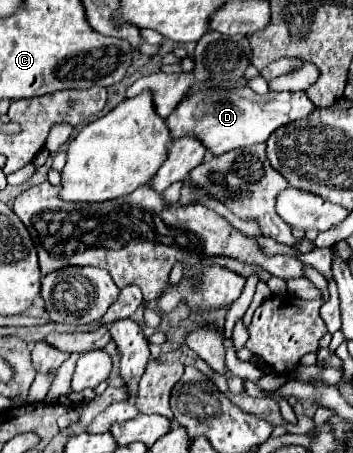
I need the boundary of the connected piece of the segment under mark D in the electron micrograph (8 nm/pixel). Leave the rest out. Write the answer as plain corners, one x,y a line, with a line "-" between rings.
205,88
199,92
189,94
189,98
183,98
183,102
179,102
179,106
173,110
171,116
165,118
167,128
171,130
173,140
175,138
183,138
183,136
195,136
203,142
203,146
213,154
225,154
229,150
235,148
247,148
259,142
267,142
267,138
271,136
273,130
285,126
287,122
305,118
307,114
313,112
313,104
307,98
305,92
267,92
263,96
255,94
251,88

